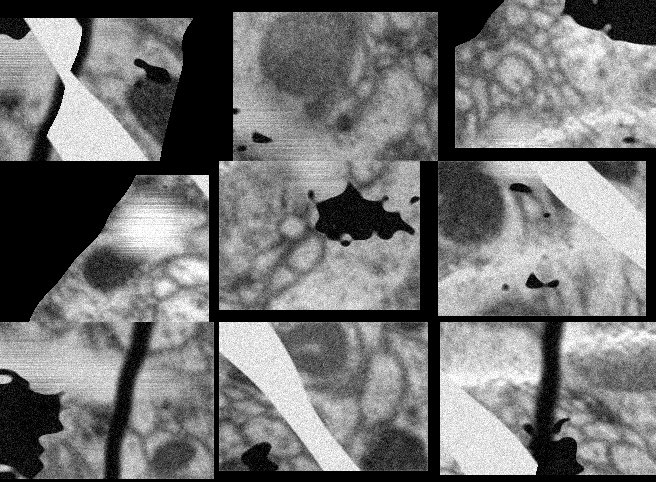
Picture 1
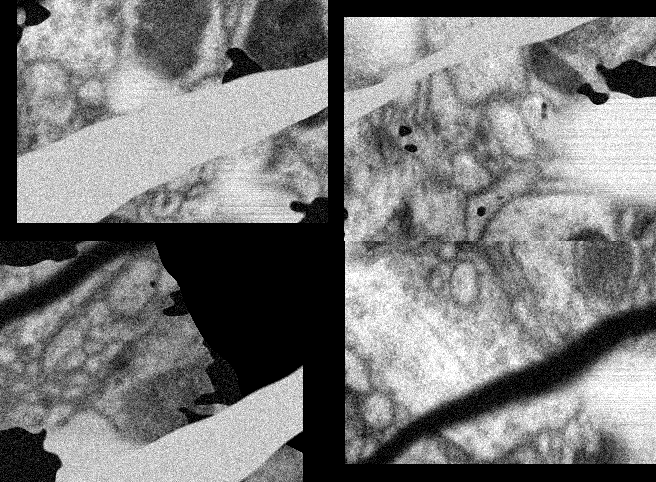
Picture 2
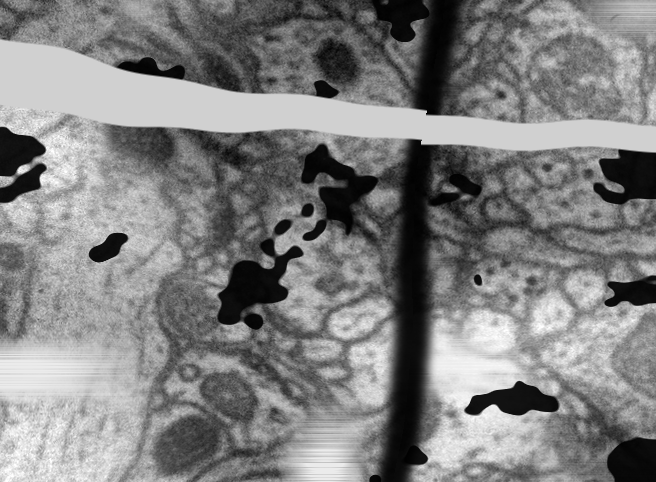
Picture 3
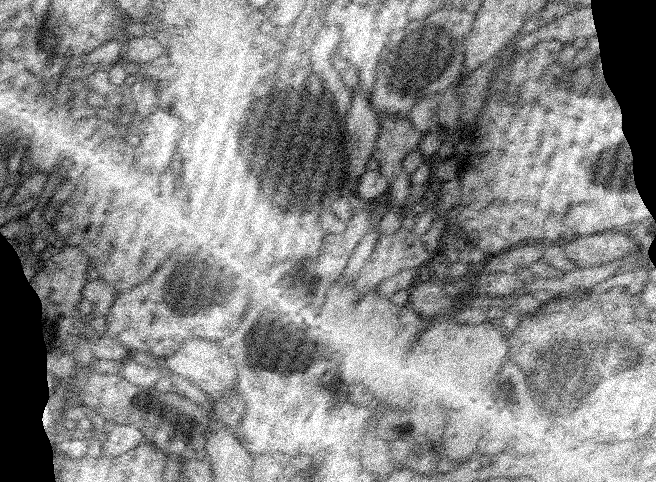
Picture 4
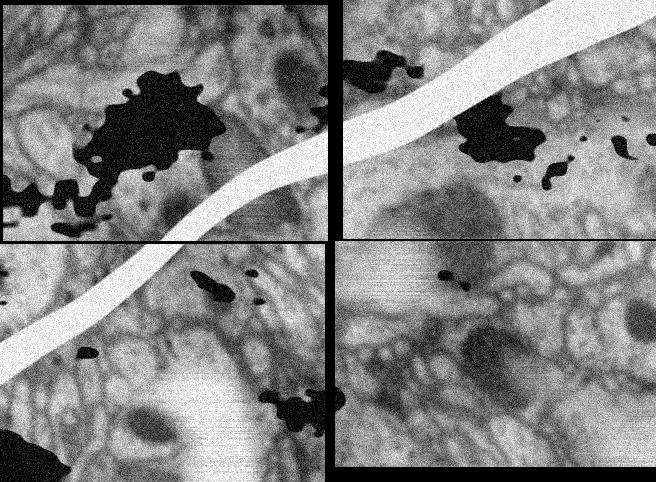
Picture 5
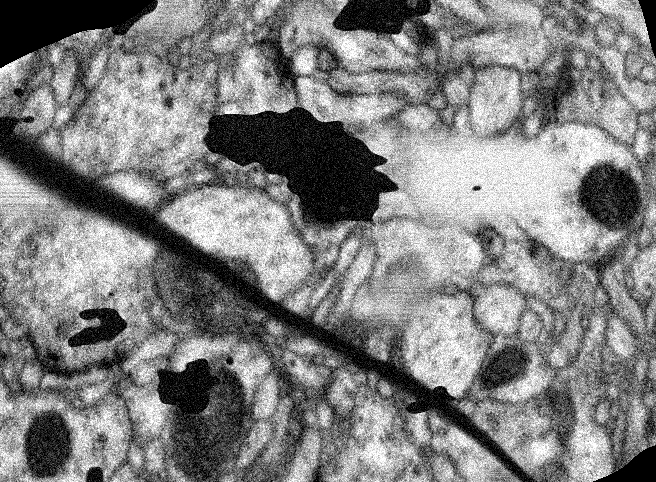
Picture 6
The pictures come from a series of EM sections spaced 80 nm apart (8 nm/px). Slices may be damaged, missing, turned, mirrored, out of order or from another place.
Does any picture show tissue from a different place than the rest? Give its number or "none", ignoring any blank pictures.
3

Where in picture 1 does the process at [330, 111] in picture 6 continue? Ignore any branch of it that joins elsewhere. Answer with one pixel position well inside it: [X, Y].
[273, 438]

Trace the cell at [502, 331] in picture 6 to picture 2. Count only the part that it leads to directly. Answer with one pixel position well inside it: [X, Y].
[507, 124]

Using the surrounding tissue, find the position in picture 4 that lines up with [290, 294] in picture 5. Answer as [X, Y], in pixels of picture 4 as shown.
[364, 271]

